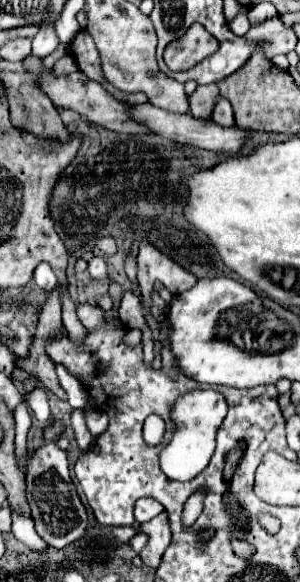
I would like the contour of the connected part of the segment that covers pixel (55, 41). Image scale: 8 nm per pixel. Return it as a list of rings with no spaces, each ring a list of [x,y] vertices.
[[[43,26],[39,30],[39,34],[33,38],[33,48],[31,48],[31,56],[47,56],[51,54],[55,48],[59,46],[59,38],[55,36],[53,26]]]

